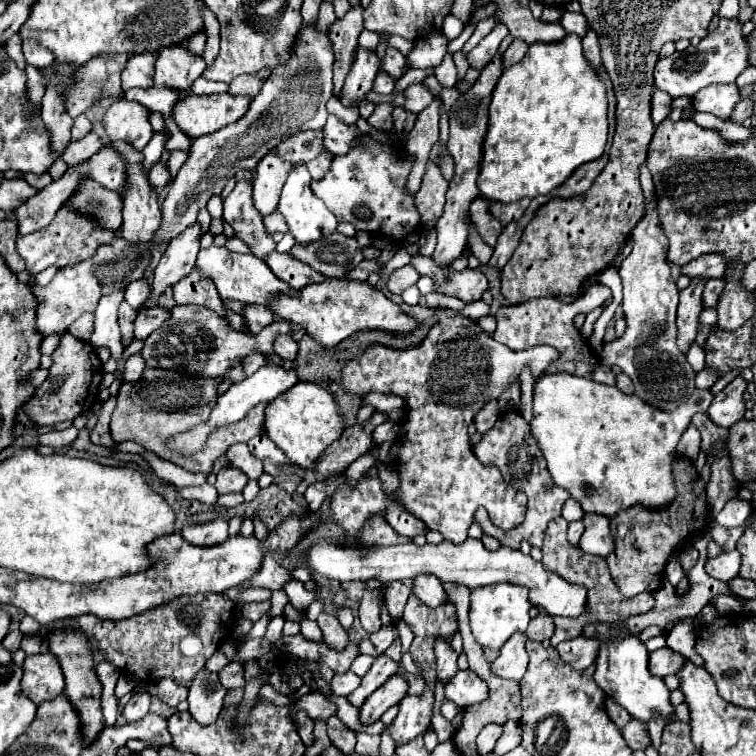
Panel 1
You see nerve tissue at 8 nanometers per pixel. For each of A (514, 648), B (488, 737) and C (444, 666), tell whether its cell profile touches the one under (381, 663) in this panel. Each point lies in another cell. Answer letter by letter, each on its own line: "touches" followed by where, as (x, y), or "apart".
A: apart
B: apart
C: apart

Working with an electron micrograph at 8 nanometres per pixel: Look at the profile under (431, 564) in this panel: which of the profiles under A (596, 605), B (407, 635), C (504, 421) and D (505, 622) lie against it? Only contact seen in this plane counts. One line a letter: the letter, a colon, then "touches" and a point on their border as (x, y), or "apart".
A: touches (569, 582)
B: apart
C: touches (509, 547)
D: touches (509, 583)

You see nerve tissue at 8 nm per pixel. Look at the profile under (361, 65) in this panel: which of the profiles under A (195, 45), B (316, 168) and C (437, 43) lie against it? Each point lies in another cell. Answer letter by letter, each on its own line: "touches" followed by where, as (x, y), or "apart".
A: apart
B: apart
C: apart

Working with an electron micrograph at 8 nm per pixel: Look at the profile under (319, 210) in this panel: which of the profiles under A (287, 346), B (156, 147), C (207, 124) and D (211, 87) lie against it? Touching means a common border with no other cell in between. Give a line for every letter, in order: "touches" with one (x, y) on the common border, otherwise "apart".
A: apart
B: apart
C: apart
D: apart

